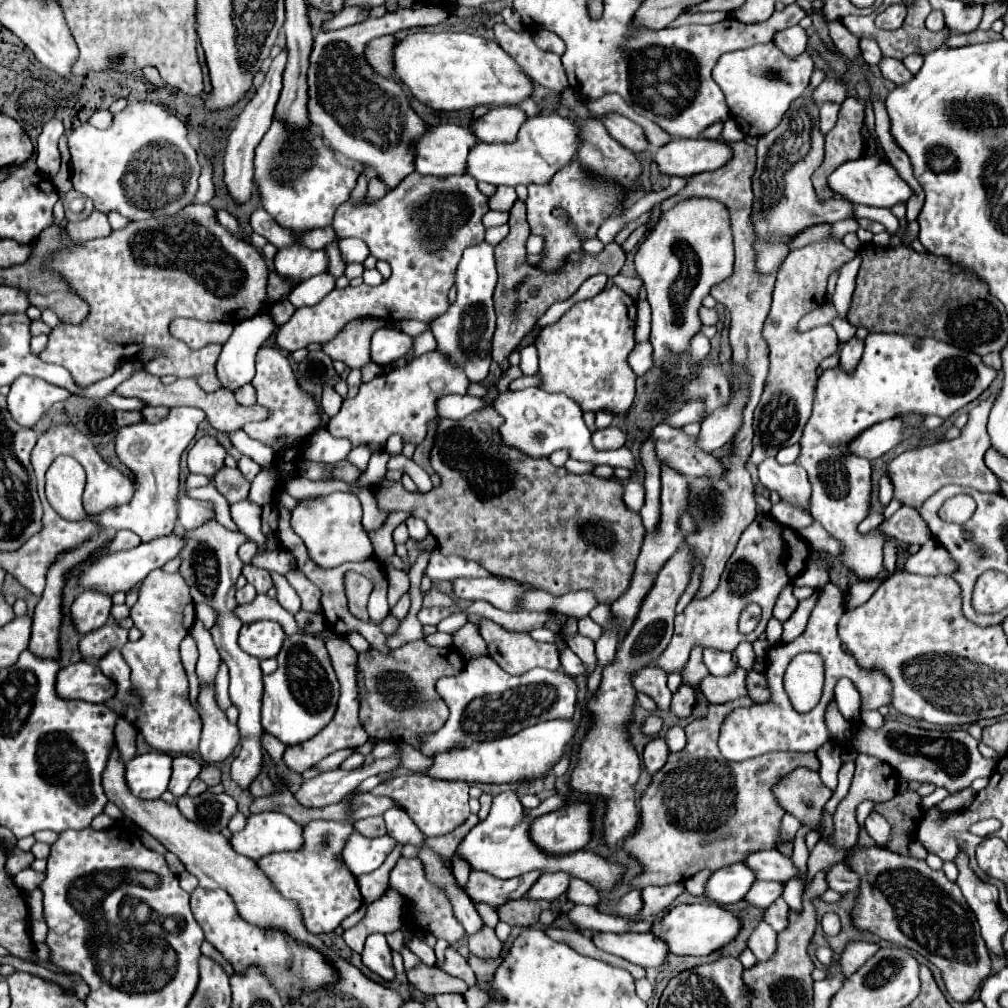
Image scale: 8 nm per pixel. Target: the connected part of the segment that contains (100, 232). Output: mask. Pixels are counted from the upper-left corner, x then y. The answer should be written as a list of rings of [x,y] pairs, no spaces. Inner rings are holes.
[[[94,211],[88,219],[78,221],[78,223],[68,223],[66,227],[68,235],[72,237],[72,241],[84,243],[84,241],[92,241],[92,239],[100,239],[100,237],[108,237],[112,233],[112,227],[106,219],[106,215]]]

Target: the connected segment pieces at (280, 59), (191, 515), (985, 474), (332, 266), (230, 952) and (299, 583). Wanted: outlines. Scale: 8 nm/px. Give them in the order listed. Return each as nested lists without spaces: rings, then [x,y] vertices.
[[[282,51],[280,55],[274,57],[270,71],[266,73],[266,81],[262,83],[262,87],[254,93],[254,97],[248,101],[248,105],[244,107],[244,111],[240,113],[240,117],[234,123],[234,129],[228,137],[228,147],[226,147],[226,155],[224,155],[224,181],[228,185],[230,195],[236,199],[236,203],[246,203],[252,195],[254,183],[254,149],[258,147],[258,143],[262,141],[264,133],[270,129],[272,125],[272,115],[274,115],[274,107],[278,101],[278,95],[282,91],[282,73],[288,61],[288,51]]]
[[[186,495],[178,501],[178,525],[184,529],[196,529],[208,521],[214,521],[214,505],[210,501],[196,501]]]
[[[990,395],[986,401],[978,403],[970,411],[968,423],[964,425],[958,439],[928,445],[928,447],[914,449],[914,451],[904,451],[902,455],[898,455],[888,465],[890,479],[894,483],[894,497],[900,499],[904,505],[920,509],[920,505],[928,497],[932,497],[938,489],[942,489],[944,485],[950,485],[950,483],[962,485],[962,487],[972,487],[978,491],[1000,493],[1000,479],[984,463],[984,453],[990,449],[990,437],[986,433],[986,423],[988,423],[988,413],[990,413],[996,397],[998,395]]]
[[[334,239],[326,249],[326,255],[328,255],[328,273],[334,275],[334,277],[340,277],[344,275],[344,269],[346,269],[346,263],[340,255],[340,249],[338,249],[338,239]]]
[[[198,887],[190,895],[190,907],[196,921],[200,921],[200,927],[204,929],[206,941],[210,941],[234,965],[238,973],[240,969],[248,969],[248,965],[260,965],[264,973],[268,973],[272,985],[276,985],[282,1001],[296,999],[302,993],[330,985],[336,979],[334,967],[326,961],[324,955],[320,955],[320,951],[298,945],[280,931],[262,931],[242,921],[242,917],[236,913],[232,897],[224,891],[208,891]]]
[[[292,569],[286,573],[286,579],[288,583],[296,589],[296,593],[300,595],[302,599],[302,609],[304,611],[310,611],[310,613],[322,613],[322,607],[320,607],[320,589],[316,589],[316,585],[312,585],[298,569]]]

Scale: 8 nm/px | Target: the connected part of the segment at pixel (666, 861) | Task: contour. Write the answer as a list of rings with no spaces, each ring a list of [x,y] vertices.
[[[742,697],[726,705],[710,705],[710,713],[704,719],[692,721],[686,725],[686,739],[688,745],[680,753],[670,753],[668,763],[664,769],[660,769],[644,793],[644,797],[638,801],[640,805],[640,823],[638,829],[624,839],[624,849],[634,855],[644,865],[644,875],[636,877],[632,881],[634,887],[646,887],[646,885],[668,885],[668,883],[680,883],[690,879],[702,869],[722,869],[726,865],[744,861],[750,853],[764,851],[764,849],[776,849],[780,841],[780,825],[784,811],[778,803],[778,799],[772,793],[772,787],[792,773],[796,767],[806,767],[818,771],[820,761],[816,759],[815,752],[770,752],[768,755],[748,759],[742,763],[726,761],[718,749],[718,735],[724,719],[738,707],[750,707],[756,701]]]

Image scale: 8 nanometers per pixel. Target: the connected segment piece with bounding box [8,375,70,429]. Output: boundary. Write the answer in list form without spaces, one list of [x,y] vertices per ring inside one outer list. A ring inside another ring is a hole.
[[[24,375],[18,377],[10,387],[8,411],[18,425],[32,429],[54,403],[68,397],[70,393],[64,387]]]

